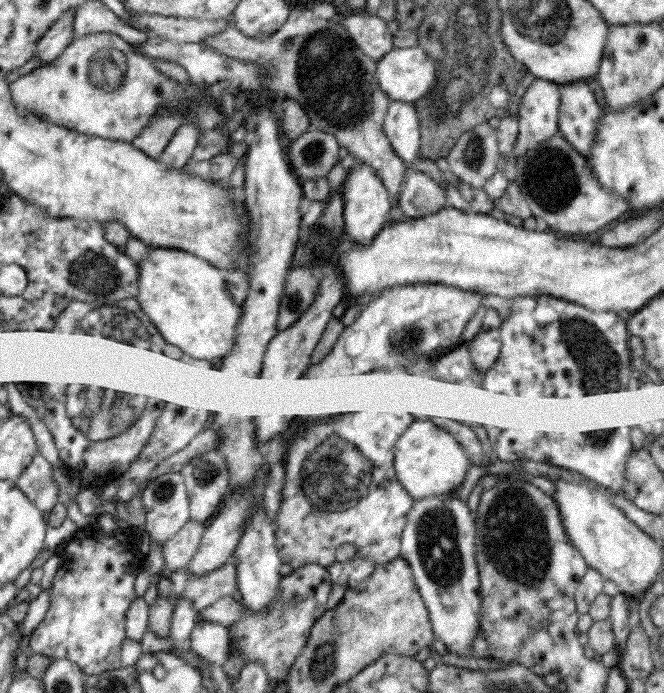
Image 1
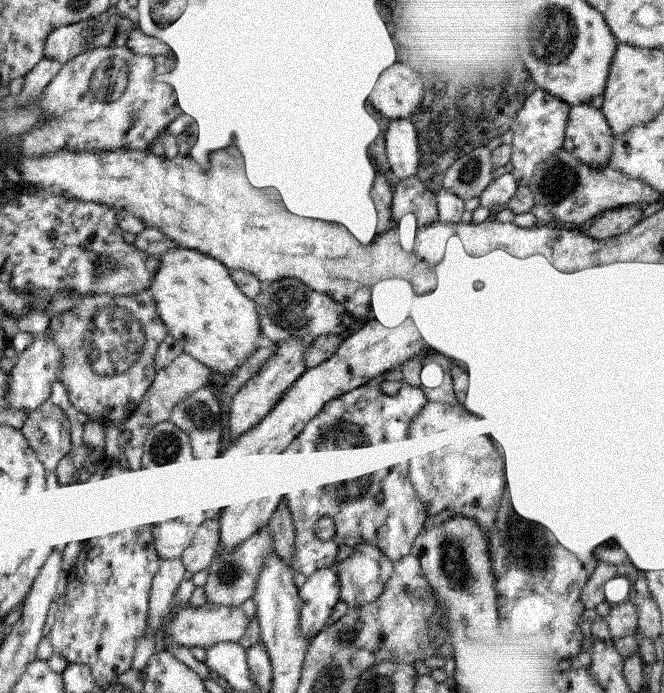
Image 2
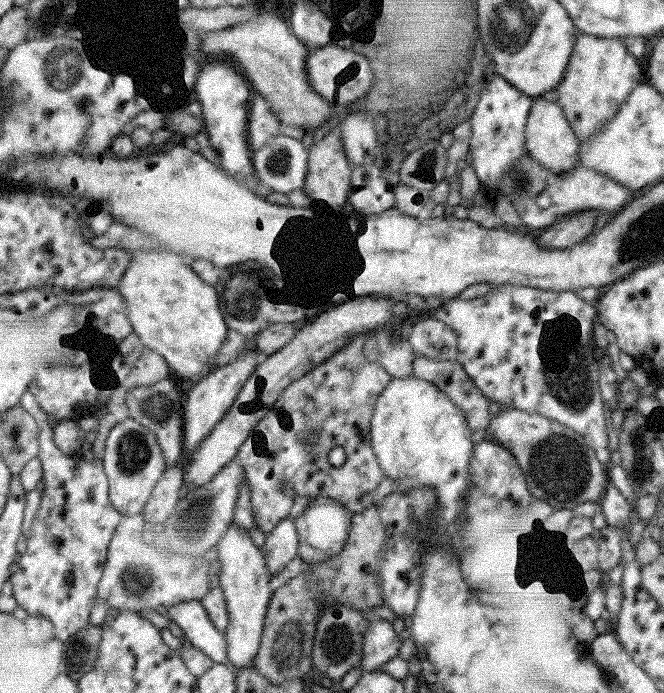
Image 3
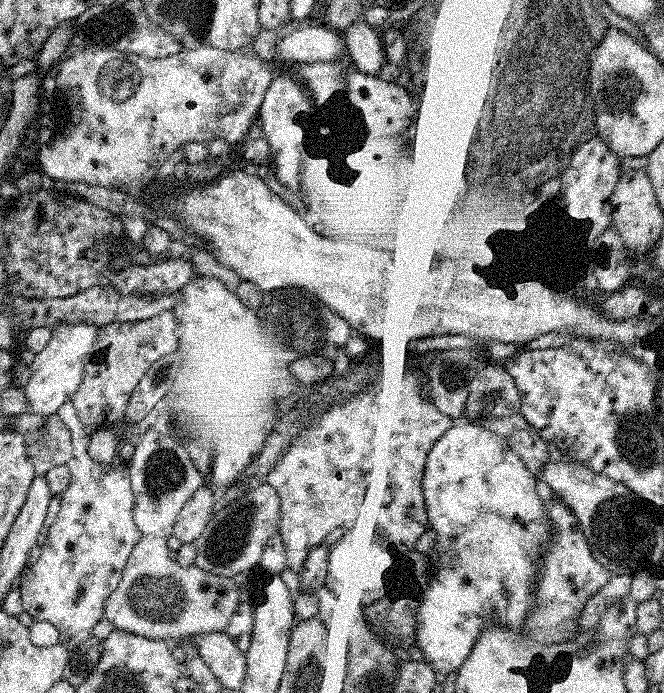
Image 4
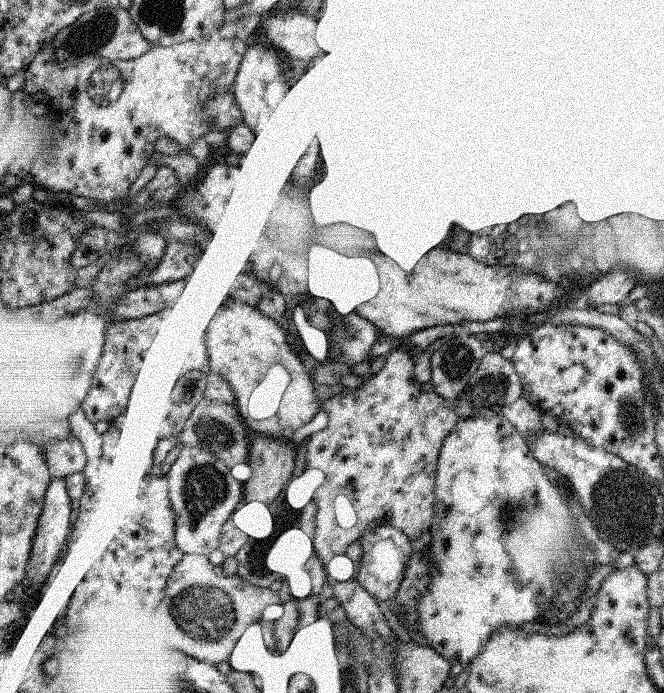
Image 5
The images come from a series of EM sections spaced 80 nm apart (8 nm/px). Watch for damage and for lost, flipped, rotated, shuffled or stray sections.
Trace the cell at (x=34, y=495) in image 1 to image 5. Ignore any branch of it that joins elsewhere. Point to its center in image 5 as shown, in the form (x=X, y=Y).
(x=67, y=457)

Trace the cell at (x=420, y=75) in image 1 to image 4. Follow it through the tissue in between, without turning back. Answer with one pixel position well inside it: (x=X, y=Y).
(x=381, y=110)

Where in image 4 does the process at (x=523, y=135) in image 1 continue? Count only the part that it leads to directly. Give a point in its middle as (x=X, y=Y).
(x=589, y=182)

